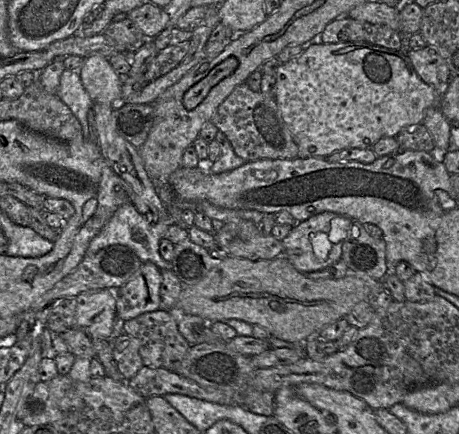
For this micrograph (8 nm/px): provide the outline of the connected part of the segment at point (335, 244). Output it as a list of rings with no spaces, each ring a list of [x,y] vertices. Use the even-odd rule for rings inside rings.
[[[323,212],[317,215],[314,215],[312,217],[310,217],[309,219],[303,221],[303,222],[297,222],[291,229],[290,233],[288,234],[287,237],[285,237],[282,240],[283,243],[283,247],[284,247],[284,254],[282,256],[285,256],[290,263],[300,272],[302,273],[308,273],[308,272],[314,272],[314,271],[320,271],[320,270],[324,270],[329,268],[330,266],[332,266],[333,264],[337,263],[341,257],[342,257],[342,250],[343,250],[343,244],[345,243],[347,236],[349,235],[349,228],[352,225],[352,222],[357,222],[357,221],[353,221],[352,219],[343,216],[343,215],[339,215],[337,213],[333,213],[333,212]]]

